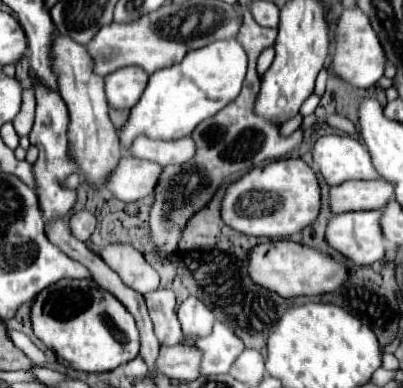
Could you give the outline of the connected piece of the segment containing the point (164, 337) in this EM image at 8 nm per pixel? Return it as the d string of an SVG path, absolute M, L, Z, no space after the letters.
M162 289L148 293L145 300L159 345L179 345L183 335L177 321L175 294Z

